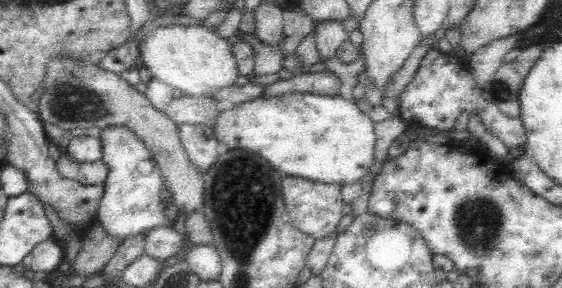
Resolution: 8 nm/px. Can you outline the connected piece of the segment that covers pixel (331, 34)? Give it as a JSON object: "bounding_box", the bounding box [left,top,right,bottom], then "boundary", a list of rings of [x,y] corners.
{"bounding_box":[314,21,348,61],"boundary":[[[317,21],[314,29],[314,39],[320,61],[324,59],[322,57],[335,57],[336,51],[348,40],[345,21]]]}

